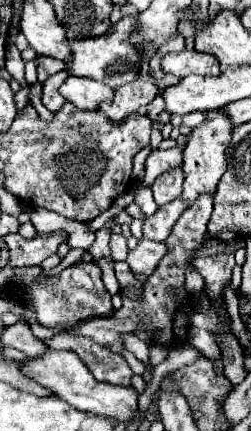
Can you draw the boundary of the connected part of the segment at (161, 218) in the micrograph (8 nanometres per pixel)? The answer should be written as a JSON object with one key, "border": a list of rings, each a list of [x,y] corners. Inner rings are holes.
{"border":[[[175,199],[163,207],[159,207],[151,217],[143,223],[143,237],[149,241],[165,241],[171,233],[173,223],[179,219],[179,215],[185,211],[181,199]]]}

